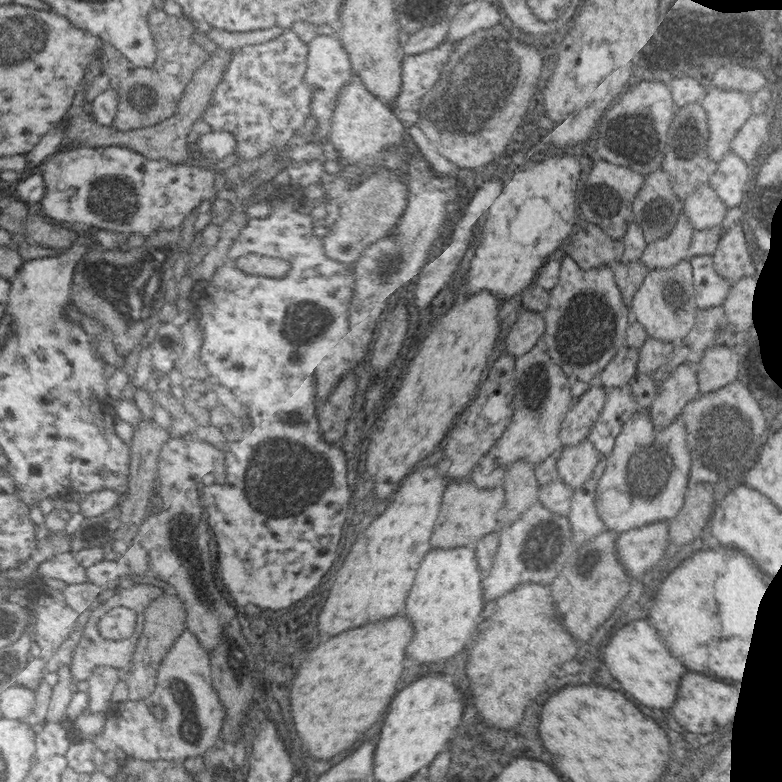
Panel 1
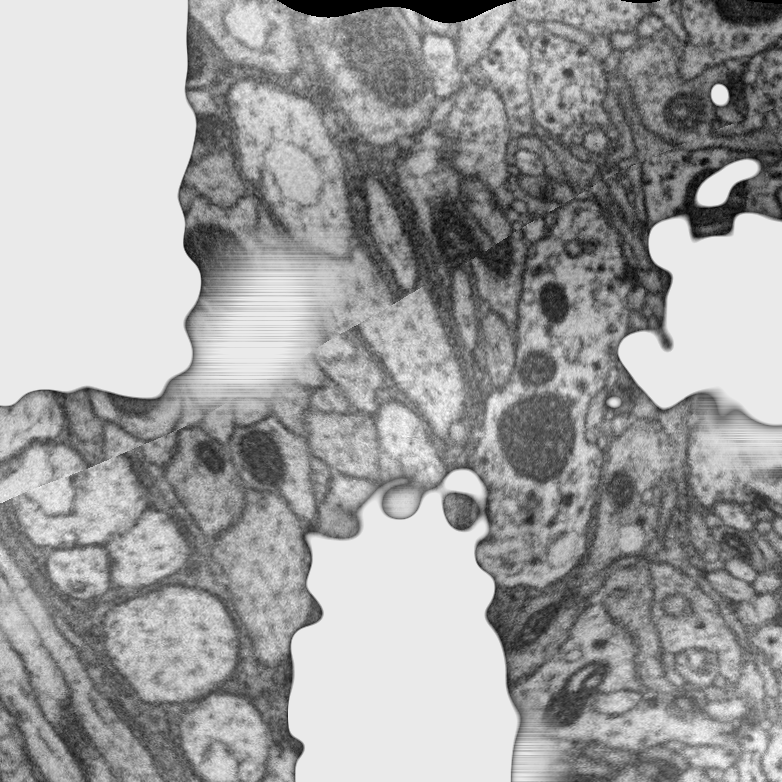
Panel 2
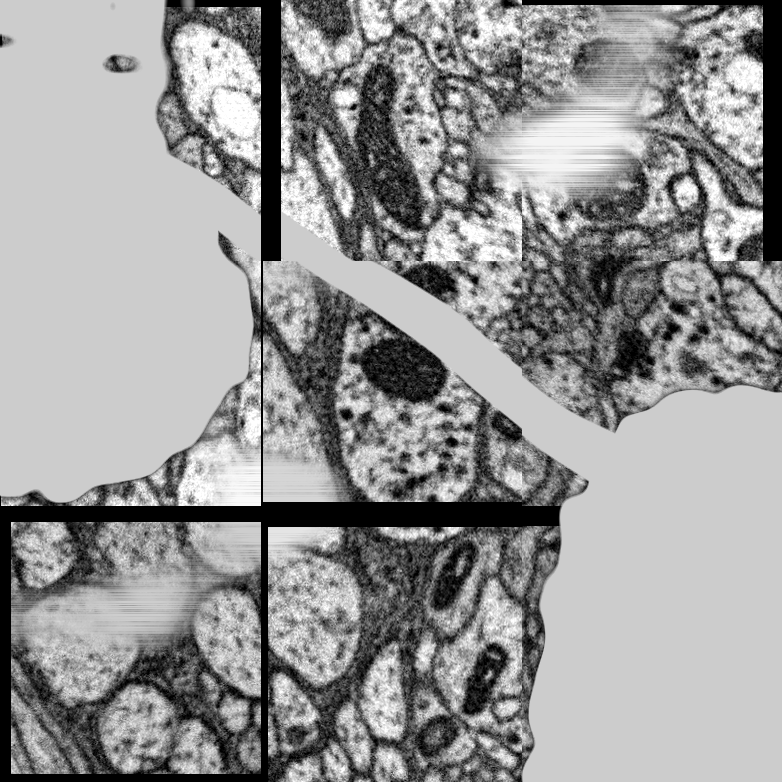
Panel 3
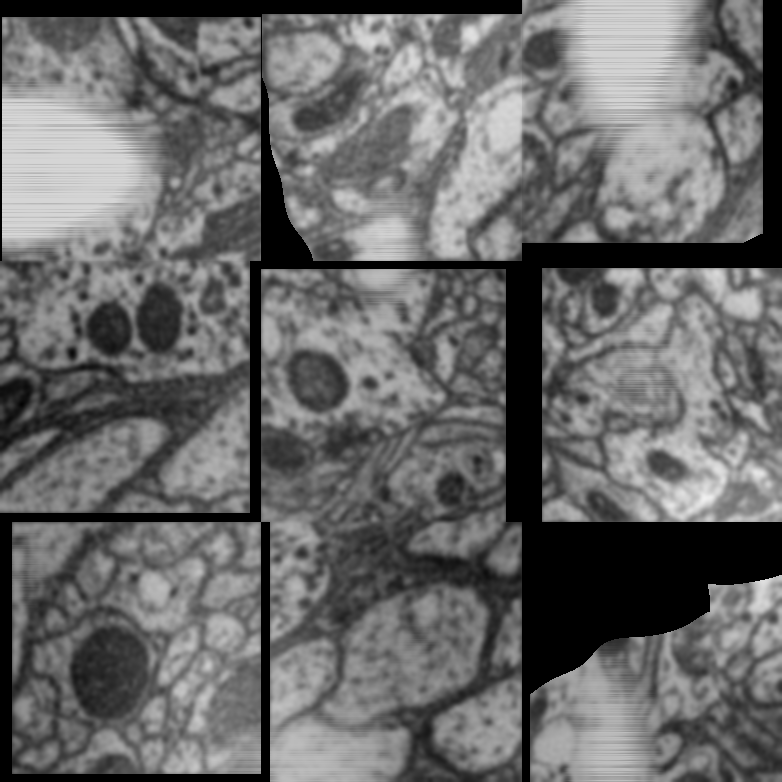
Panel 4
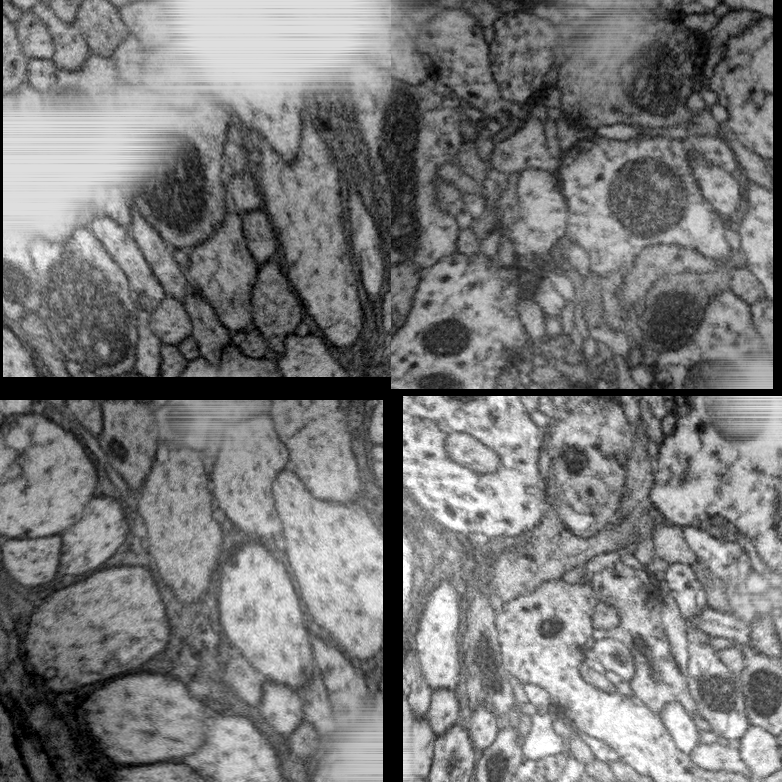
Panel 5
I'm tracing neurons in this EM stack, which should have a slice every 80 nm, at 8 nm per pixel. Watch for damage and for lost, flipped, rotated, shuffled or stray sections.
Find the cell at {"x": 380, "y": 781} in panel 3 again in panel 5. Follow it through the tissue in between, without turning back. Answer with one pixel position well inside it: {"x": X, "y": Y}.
{"x": 443, "y": 709}

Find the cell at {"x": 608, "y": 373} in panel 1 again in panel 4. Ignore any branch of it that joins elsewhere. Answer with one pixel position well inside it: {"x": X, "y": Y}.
{"x": 151, "y": 718}

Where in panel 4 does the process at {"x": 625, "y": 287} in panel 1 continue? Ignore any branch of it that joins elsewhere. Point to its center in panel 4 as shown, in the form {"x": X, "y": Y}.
{"x": 74, "y": 736}

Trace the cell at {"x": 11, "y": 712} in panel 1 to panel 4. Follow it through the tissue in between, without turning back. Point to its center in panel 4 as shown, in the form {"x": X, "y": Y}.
{"x": 608, "y": 299}

